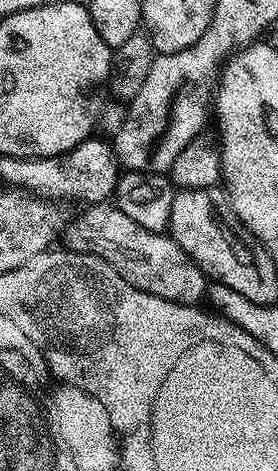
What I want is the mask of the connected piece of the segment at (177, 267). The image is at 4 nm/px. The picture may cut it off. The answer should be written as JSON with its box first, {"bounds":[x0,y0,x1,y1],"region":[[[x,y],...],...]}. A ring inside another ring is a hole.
{"bounds":[65,204,208,304],"region":[[[90,204],[85,207],[86,210],[79,218],[74,218],[66,226],[65,245],[71,250],[76,250],[80,254],[95,254],[98,258],[103,258],[108,264],[112,264],[136,288],[148,292],[152,296],[160,296],[164,300],[173,302],[184,302],[187,304],[198,304],[203,301],[204,295],[208,290],[208,279],[203,274],[193,260],[176,244],[173,238],[165,233],[154,233],[146,231],[136,221],[130,220],[124,212],[118,210],[114,204]]]}

